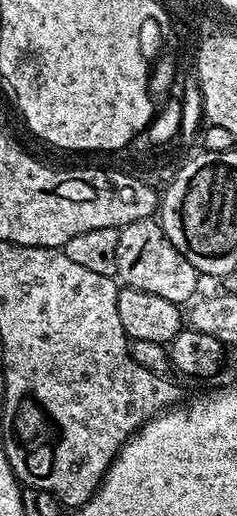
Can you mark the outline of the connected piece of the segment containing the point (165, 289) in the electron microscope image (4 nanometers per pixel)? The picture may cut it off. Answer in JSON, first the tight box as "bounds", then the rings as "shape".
{"bounds":[116,218,202,306],"shape":[[[152,218],[130,222],[120,229],[116,276],[121,281],[124,279],[123,283],[127,287],[146,290],[146,294],[158,294],[181,306],[187,305],[197,295],[196,287],[202,283],[200,273],[190,266],[190,262],[186,262],[183,254],[172,245],[159,223]]]}

